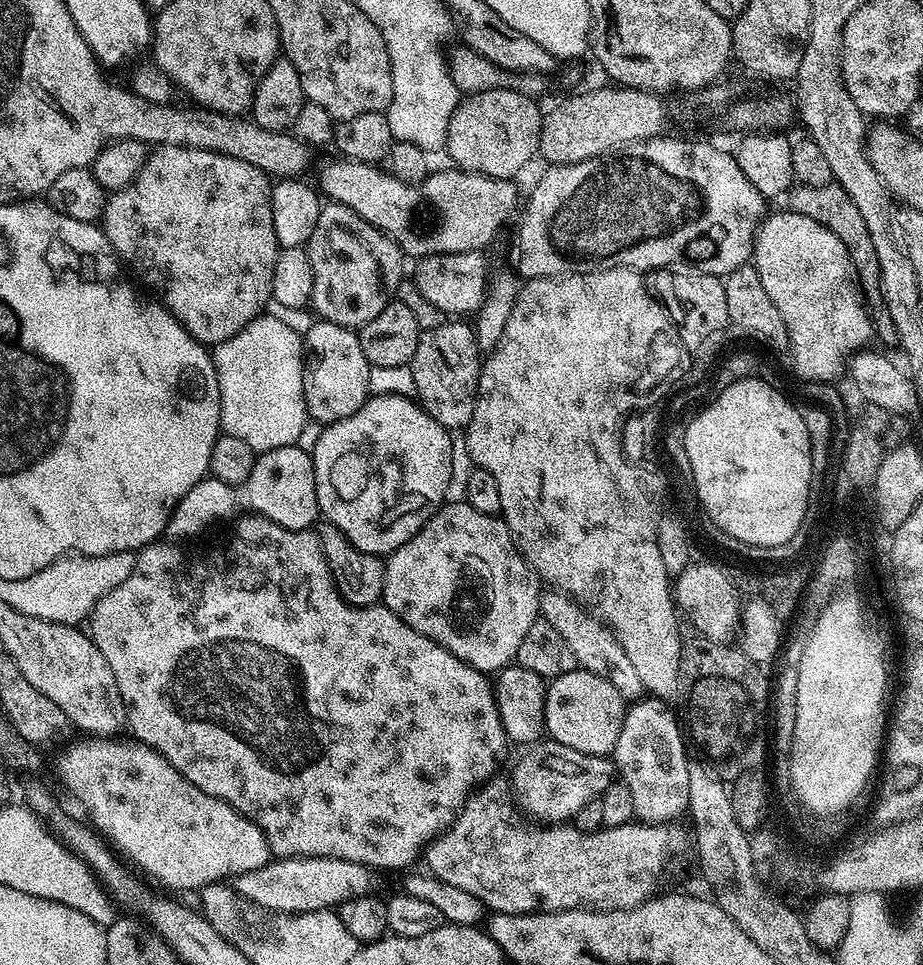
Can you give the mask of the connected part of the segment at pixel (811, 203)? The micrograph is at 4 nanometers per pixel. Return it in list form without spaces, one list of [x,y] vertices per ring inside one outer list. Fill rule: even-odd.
[[[835,182],[826,186],[796,184],[788,189],[786,193],[787,200],[787,211],[802,214],[806,218],[814,218],[814,222],[826,226],[826,230],[830,230],[830,234],[834,234],[834,238],[838,238],[838,242],[842,242],[842,246],[846,248],[848,256],[852,259],[854,279],[862,293],[862,299],[872,321],[875,339],[877,341],[880,339],[884,344],[899,345],[898,330],[894,330],[894,322],[890,318],[882,298],[878,254],[874,254],[874,245],[870,242],[869,231],[866,230],[866,224],[861,215],[858,214],[857,207],[850,200],[850,196],[846,194],[842,186]]]

